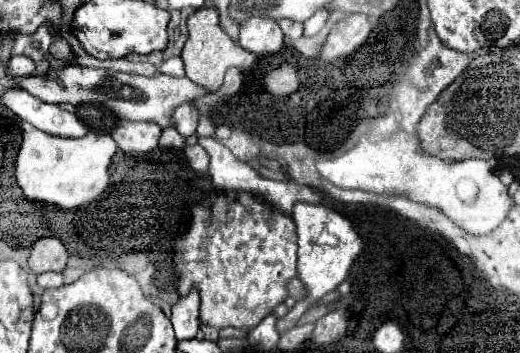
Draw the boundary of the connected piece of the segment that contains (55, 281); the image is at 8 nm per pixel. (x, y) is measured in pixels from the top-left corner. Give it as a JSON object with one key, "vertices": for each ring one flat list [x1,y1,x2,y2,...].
{"vertices":[[42,273,38,275,38,285,42,289,54,289,62,285,62,275,60,273]]}

